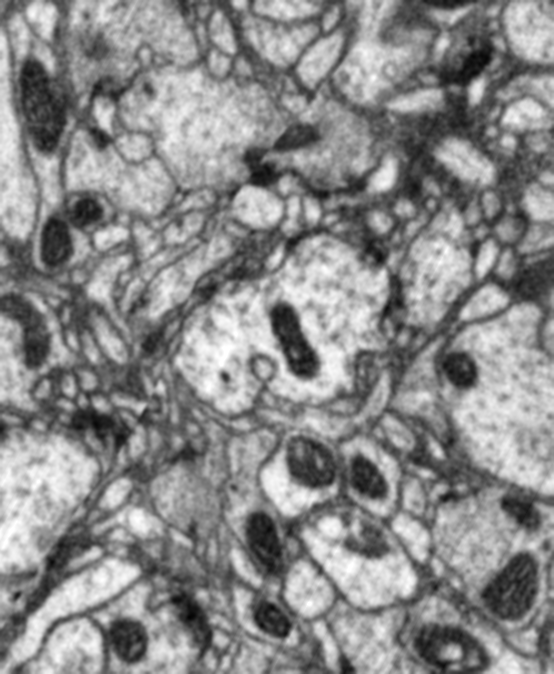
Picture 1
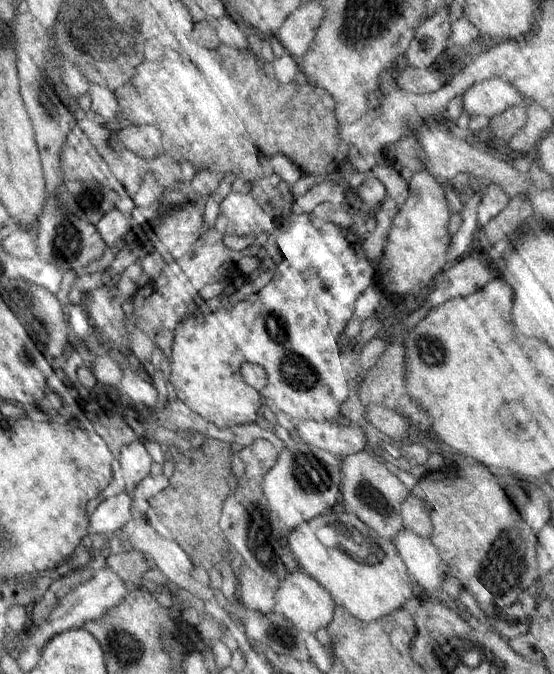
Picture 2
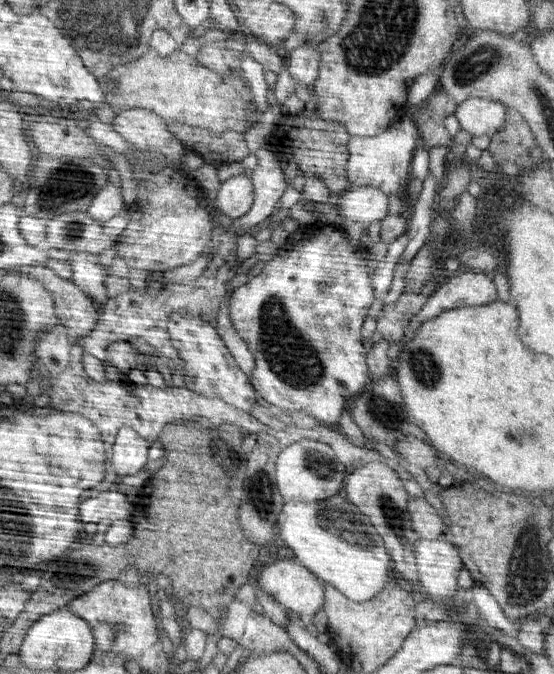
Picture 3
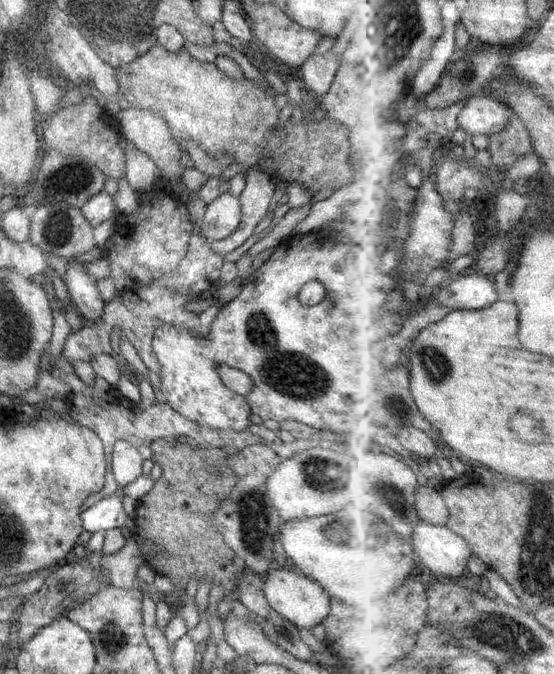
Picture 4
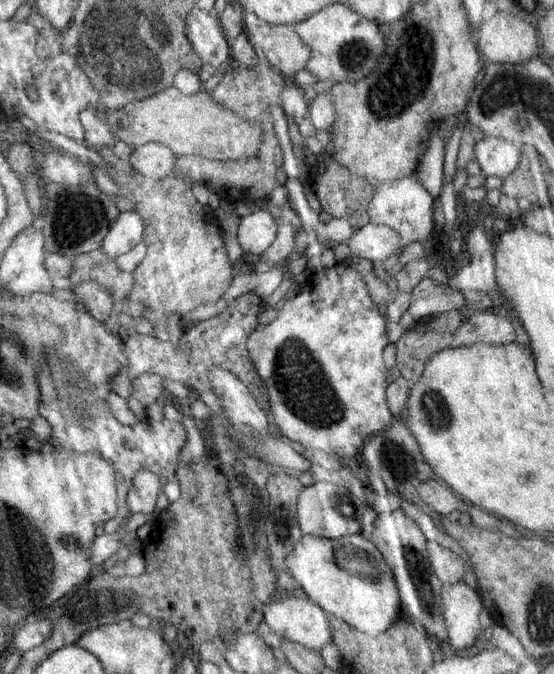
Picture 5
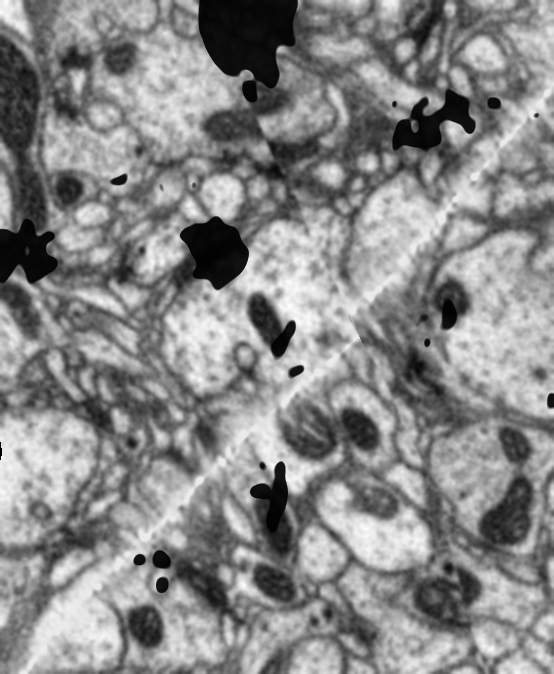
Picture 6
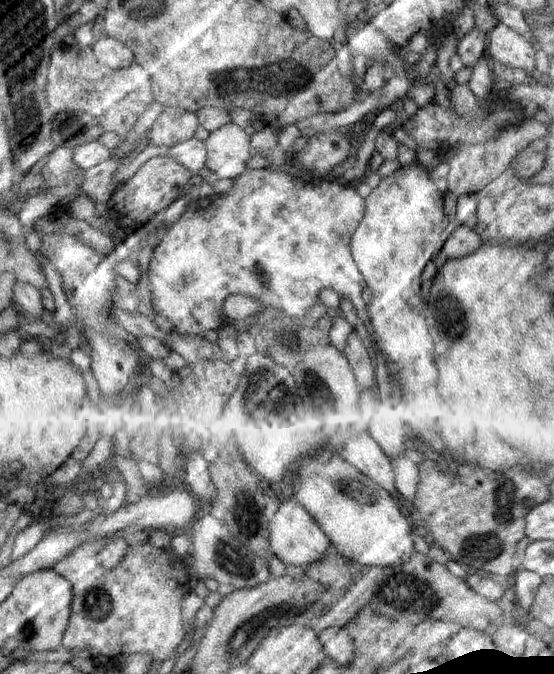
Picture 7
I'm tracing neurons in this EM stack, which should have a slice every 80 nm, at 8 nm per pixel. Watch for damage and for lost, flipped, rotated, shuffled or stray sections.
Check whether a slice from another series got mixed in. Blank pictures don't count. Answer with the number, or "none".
none

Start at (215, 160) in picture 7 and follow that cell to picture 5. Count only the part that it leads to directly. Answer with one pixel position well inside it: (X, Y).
(257, 232)

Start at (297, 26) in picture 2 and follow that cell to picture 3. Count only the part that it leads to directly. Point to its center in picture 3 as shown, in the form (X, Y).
(304, 64)

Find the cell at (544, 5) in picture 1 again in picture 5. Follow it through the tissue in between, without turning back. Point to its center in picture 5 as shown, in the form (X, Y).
(507, 39)

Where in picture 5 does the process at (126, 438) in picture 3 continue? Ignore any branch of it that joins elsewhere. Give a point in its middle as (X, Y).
(145, 488)

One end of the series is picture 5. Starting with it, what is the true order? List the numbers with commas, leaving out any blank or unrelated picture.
5, 3, 4, 2, 1, 6, 7

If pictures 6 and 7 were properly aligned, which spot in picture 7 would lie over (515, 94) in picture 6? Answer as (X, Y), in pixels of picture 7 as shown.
(529, 86)

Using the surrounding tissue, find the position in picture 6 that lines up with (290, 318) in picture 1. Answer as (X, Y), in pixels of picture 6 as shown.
(267, 300)

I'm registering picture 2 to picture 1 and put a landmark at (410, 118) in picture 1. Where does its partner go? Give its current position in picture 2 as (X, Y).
(383, 99)

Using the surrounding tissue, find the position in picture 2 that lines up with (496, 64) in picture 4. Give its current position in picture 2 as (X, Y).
(495, 49)

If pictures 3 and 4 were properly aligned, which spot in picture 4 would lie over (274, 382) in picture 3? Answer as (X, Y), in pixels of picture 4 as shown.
(276, 399)

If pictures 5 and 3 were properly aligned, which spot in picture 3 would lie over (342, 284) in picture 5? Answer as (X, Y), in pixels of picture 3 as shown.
(326, 246)

